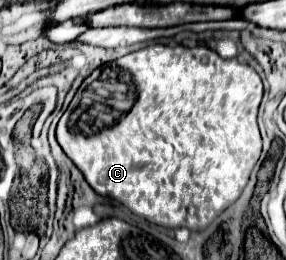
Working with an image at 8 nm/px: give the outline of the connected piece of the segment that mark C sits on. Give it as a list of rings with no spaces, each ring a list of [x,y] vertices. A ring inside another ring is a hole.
[[[154,44],[118,58],[112,66],[104,64],[96,68],[78,88],[68,110],[62,114],[56,138],[68,158],[76,162],[86,182],[100,196],[124,204],[136,216],[158,226],[204,230],[238,200],[260,158],[262,138],[256,114],[262,92],[262,80],[256,70],[236,58],[224,60],[208,46],[170,48]],[[118,70],[128,70],[132,80],[116,82]],[[110,84],[114,90],[118,88],[124,98],[110,98]]]

